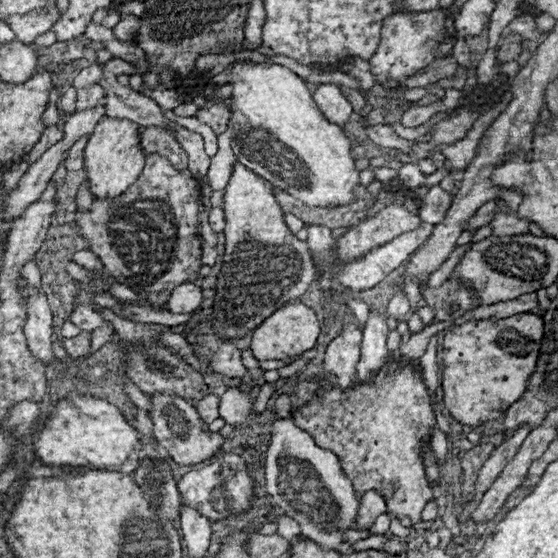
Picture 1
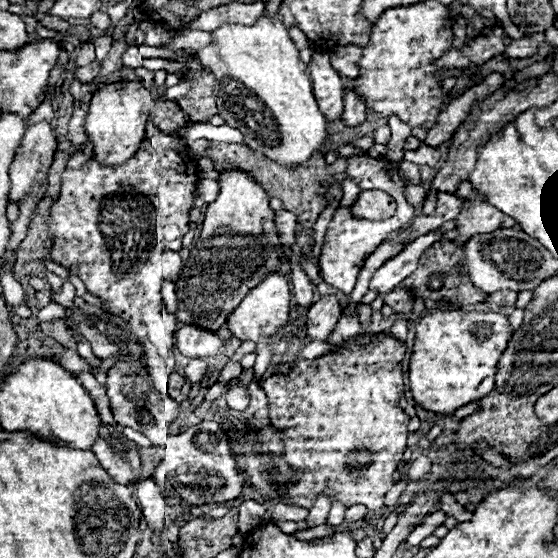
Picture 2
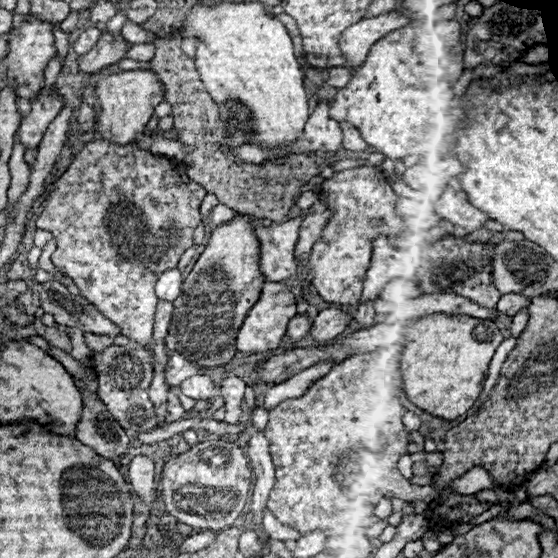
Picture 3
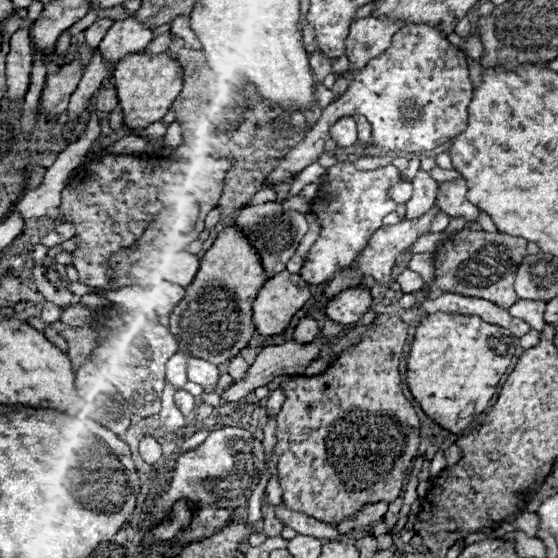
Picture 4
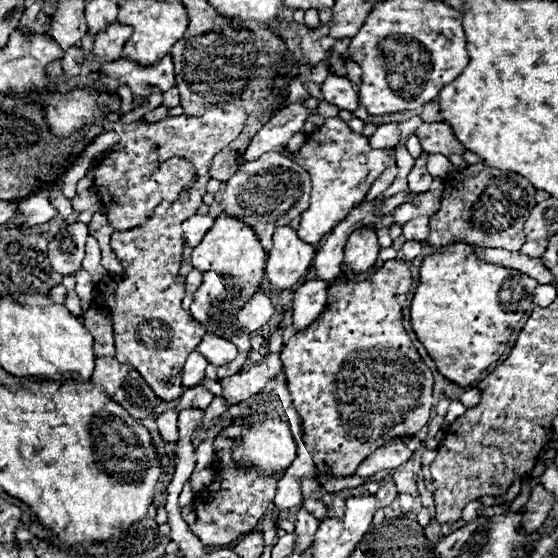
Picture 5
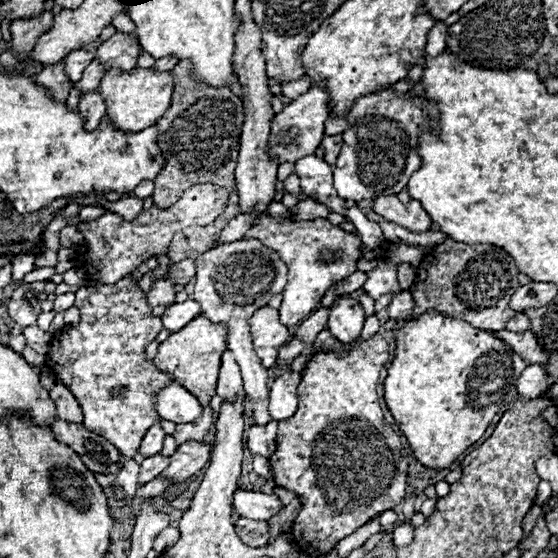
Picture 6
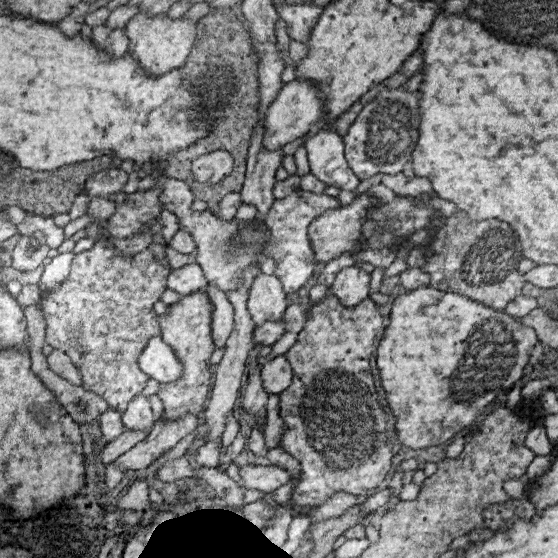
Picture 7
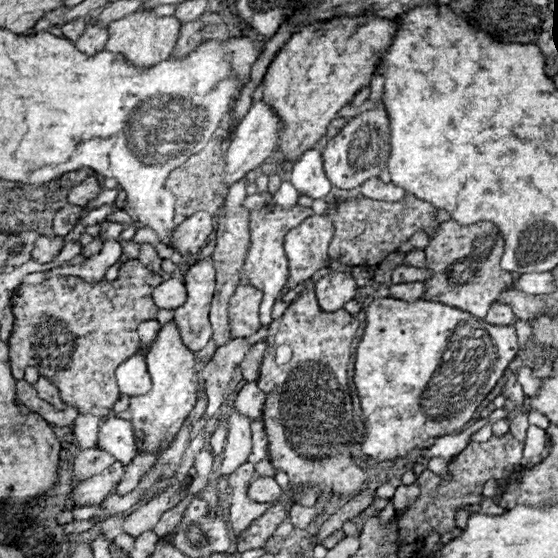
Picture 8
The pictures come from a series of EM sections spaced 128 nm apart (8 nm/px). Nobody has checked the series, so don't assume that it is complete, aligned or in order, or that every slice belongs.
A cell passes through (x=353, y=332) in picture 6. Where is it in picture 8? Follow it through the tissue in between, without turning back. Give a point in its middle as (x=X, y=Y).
(x=335, y=289)

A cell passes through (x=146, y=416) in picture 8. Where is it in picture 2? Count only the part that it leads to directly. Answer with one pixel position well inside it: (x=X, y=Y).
(x=235, y=253)

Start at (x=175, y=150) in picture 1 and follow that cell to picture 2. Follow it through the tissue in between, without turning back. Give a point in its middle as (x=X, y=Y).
(x=168, y=117)

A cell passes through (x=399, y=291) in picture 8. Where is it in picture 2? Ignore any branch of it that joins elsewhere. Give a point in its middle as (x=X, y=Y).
(x=400, y=267)

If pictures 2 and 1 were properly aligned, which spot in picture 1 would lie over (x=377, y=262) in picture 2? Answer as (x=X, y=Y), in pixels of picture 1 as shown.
(x=396, y=278)

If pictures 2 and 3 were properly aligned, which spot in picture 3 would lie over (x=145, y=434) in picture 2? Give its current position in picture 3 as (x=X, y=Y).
(x=143, y=431)

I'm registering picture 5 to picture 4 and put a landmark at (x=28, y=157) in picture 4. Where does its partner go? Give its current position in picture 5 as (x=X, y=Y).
(x=44, y=141)

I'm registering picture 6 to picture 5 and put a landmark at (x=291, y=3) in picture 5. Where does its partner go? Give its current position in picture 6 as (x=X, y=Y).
(x=269, y=84)

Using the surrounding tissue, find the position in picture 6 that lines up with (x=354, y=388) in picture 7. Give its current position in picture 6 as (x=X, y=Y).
(x=358, y=416)

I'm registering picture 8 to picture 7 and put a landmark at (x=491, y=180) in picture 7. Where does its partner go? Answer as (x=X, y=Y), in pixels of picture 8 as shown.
(x=470, y=186)

